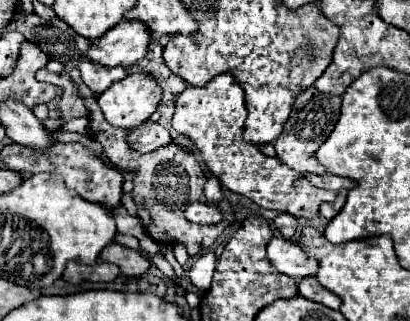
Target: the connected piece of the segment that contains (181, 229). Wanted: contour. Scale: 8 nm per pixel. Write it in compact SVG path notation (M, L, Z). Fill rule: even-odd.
M87 97L85 99L87 109L91 111L91 121L89 121L89 129L91 129L91 137L101 143L103 151L109 155L109 159L119 165L119 167L129 167L131 171L137 171L135 177L135 189L133 189L133 199L139 207L139 219L145 227L145 231L161 245L173 245L175 241L181 241L189 253L201 253L207 245L211 245L221 231L231 223L237 221L235 213L233 213L233 205L229 201L225 201L225 209L223 215L225 219L219 225L195 225L189 223L185 219L185 209L189 203L193 201L205 201L205 193L203 193L203 183L205 183L205 173L201 169L201 165L197 163L193 153L187 153L183 149L179 149L177 145L165 145L159 147L151 153L137 153L133 151L127 141L125 129L107 125L97 99L95 97Z

